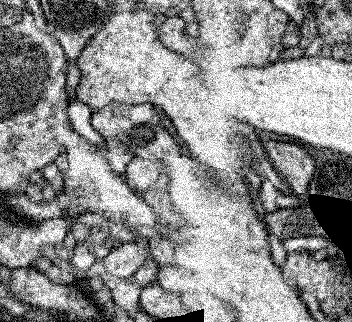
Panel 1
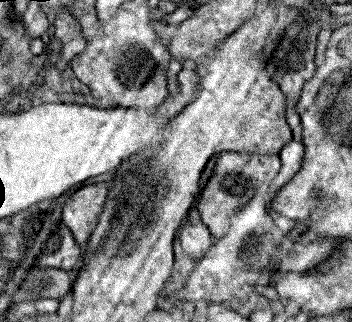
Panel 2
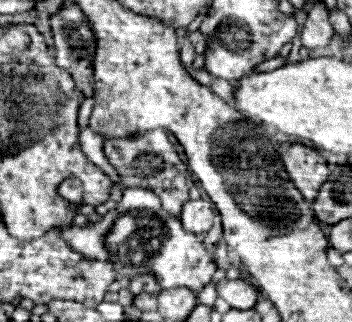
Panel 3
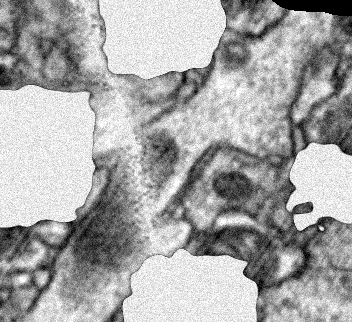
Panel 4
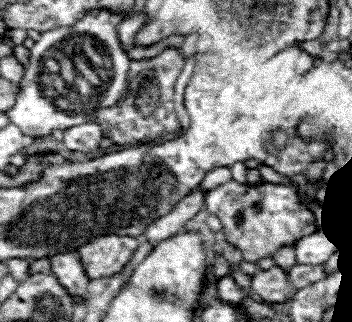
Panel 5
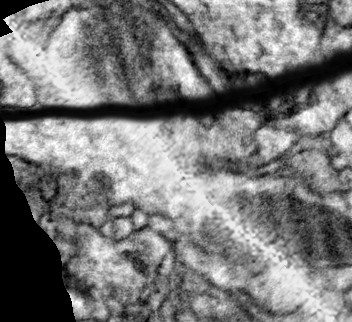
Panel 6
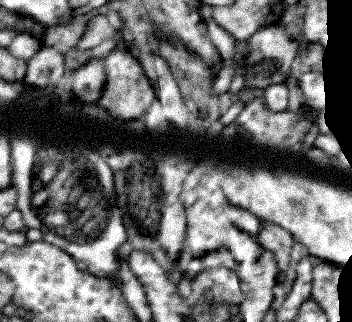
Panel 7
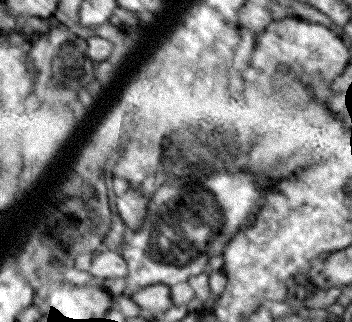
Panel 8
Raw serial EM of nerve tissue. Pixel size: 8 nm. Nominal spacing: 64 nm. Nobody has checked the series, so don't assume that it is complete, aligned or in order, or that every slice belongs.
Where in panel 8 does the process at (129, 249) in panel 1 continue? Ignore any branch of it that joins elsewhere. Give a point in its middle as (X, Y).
(156, 300)

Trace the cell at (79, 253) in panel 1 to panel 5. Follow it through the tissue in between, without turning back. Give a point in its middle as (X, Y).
(10, 68)

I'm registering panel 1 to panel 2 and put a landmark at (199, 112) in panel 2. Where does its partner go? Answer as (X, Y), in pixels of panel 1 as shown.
(166, 61)

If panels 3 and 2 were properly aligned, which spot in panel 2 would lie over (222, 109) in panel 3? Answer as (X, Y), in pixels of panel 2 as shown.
(158, 141)

